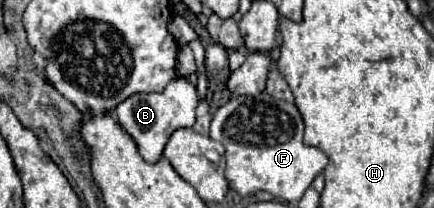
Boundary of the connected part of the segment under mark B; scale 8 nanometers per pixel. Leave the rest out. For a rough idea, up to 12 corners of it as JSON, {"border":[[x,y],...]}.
{"border":[[176,78],[134,94],[118,124],[154,164],[174,130],[194,126],[196,88]]}

